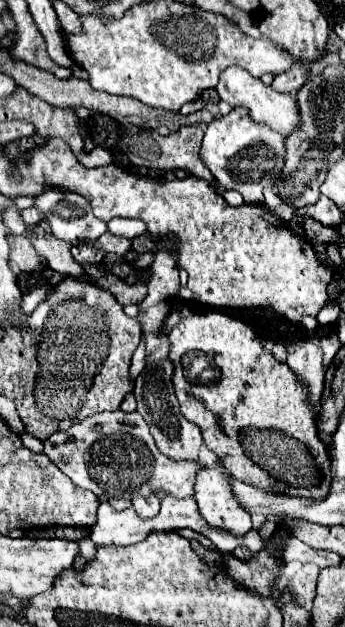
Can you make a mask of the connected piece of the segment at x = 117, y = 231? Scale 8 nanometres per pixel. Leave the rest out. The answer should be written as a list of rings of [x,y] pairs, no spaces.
[[[116,217],[116,219],[108,221],[108,231],[112,235],[120,235],[120,237],[126,237],[126,239],[134,239],[134,237],[140,237],[142,233],[146,233],[146,225],[142,221],[136,221],[136,219]]]

